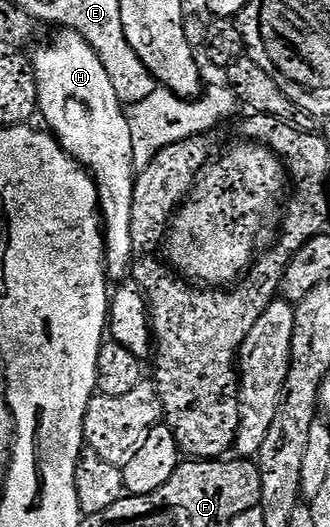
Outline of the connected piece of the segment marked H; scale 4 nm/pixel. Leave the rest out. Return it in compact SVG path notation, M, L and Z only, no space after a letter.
M64 28L55 37L52 45L39 49L35 53L35 81L39 92L38 112L47 120L50 130L59 146L84 169L90 173L99 188L99 212L103 227L103 253L105 254L105 272L112 282L119 283L131 272L133 257L133 235L131 234L131 212L133 211L133 187L137 170L133 161L133 140L129 123L124 113L125 106L119 101L112 80L97 51L73 29Z

